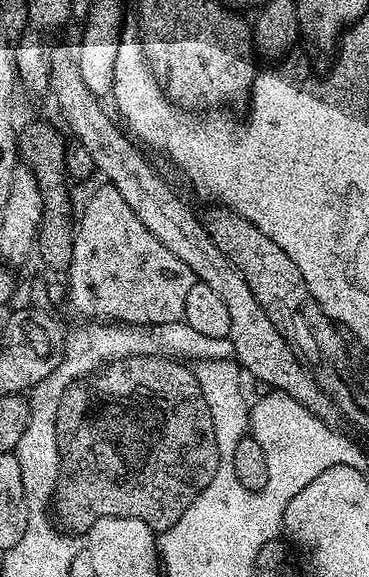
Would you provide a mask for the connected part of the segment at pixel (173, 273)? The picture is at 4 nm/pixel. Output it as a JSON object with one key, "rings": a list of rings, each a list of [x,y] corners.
{"rings":[[[101,186],[75,222],[73,255],[66,268],[67,300],[84,319],[109,319],[129,327],[183,321],[186,295],[197,277],[136,220],[114,186]]]}

